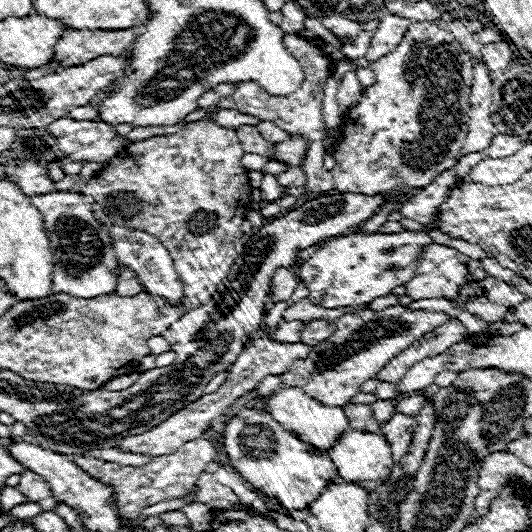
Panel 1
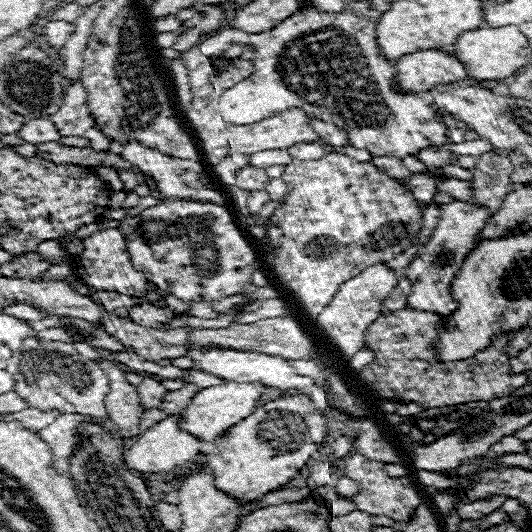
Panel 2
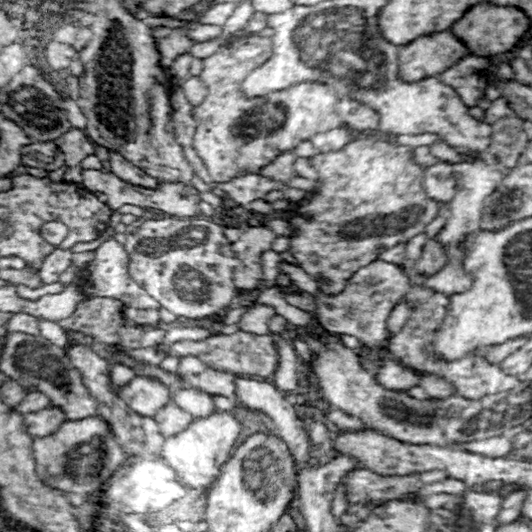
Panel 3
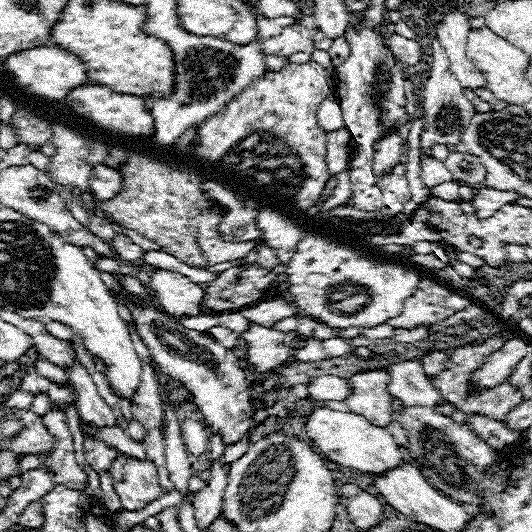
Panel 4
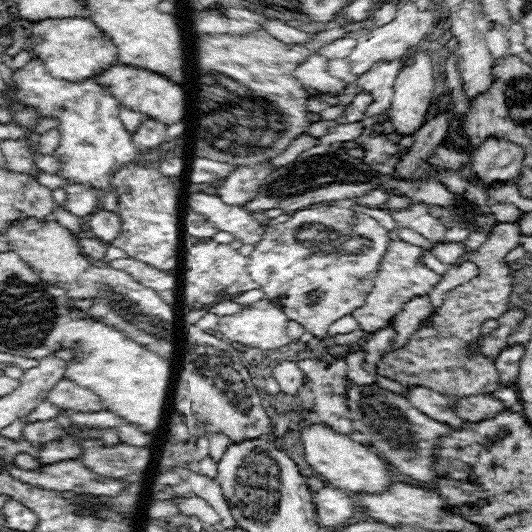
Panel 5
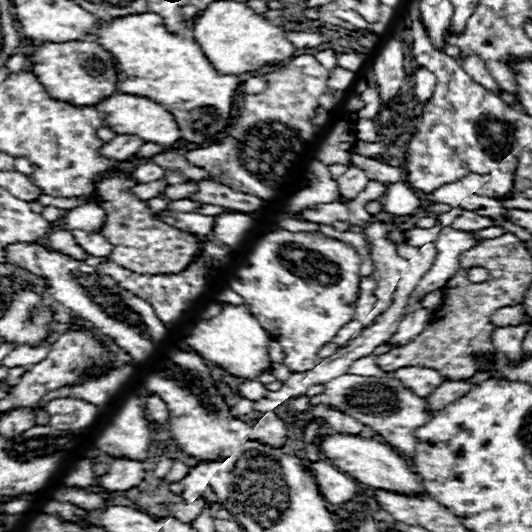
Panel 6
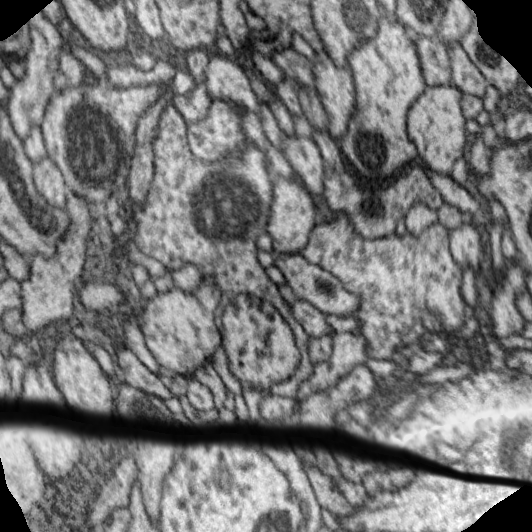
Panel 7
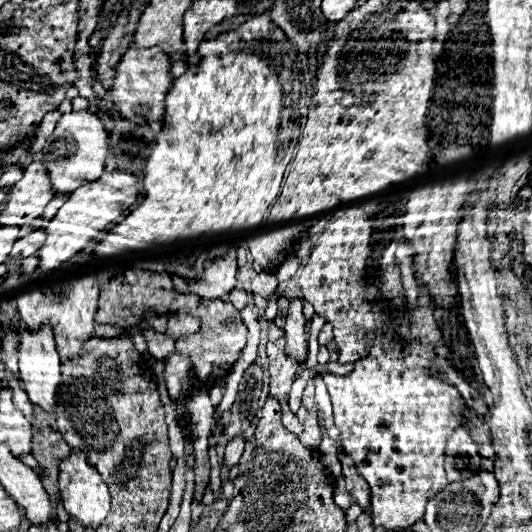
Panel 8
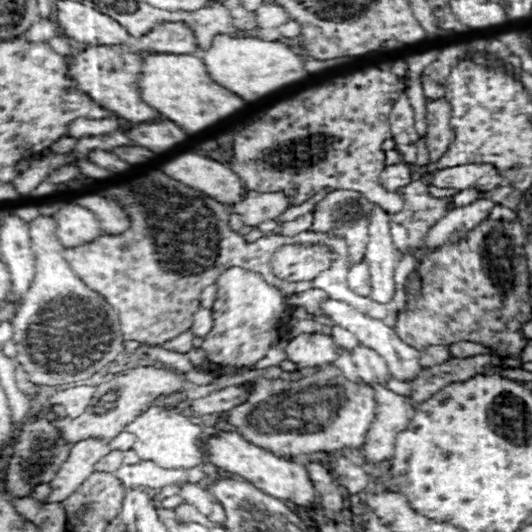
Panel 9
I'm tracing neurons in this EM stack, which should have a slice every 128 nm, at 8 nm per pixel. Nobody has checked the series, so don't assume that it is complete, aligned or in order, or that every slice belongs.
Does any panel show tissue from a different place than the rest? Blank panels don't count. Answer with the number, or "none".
8

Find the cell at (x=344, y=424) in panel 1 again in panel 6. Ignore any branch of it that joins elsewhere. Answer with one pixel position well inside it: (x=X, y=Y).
(x=372, y=463)

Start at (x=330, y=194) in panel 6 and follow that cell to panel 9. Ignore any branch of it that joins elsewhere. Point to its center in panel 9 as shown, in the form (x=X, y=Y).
(x=256, y=207)

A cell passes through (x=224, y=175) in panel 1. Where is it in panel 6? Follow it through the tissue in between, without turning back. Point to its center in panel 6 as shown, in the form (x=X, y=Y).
(x=146, y=245)

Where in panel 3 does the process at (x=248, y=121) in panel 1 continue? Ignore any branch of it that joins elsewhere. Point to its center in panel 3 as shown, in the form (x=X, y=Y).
(x=335, y=139)

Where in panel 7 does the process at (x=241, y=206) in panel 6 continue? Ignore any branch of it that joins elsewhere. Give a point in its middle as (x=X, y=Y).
(x=302, y=155)

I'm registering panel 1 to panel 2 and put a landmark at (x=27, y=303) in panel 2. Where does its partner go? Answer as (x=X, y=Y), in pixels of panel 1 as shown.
(x=518, y=319)

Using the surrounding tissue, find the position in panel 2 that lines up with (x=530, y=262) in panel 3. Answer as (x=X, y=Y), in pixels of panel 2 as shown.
(x=514, y=287)

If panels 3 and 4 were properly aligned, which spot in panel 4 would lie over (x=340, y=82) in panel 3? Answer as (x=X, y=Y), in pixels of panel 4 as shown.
(x=191, y=132)

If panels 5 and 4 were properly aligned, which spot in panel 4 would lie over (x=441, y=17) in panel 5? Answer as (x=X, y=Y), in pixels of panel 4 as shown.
(x=410, y=46)

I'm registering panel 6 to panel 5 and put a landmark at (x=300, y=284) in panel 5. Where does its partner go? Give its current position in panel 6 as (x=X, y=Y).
(x=285, y=311)

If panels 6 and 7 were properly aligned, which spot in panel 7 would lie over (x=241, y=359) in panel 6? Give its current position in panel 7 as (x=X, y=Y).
(x=175, y=351)

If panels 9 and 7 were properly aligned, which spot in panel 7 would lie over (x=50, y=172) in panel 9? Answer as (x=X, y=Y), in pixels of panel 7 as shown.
(x=243, y=38)

